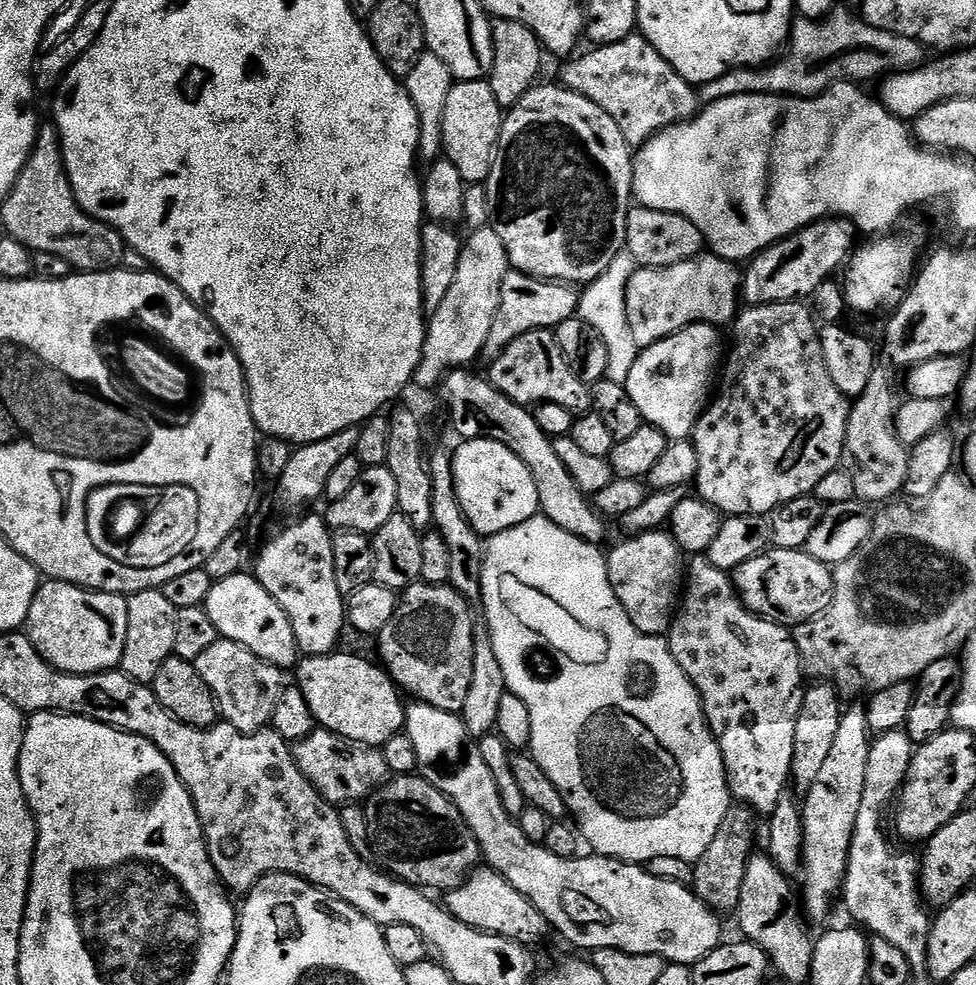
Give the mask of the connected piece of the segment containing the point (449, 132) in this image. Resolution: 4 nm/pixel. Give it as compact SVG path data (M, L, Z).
M487 79L453 83L450 94L446 94L446 110L442 114L442 152L447 160L458 166L458 174L462 174L465 185L480 186L487 180L502 125L502 109Z

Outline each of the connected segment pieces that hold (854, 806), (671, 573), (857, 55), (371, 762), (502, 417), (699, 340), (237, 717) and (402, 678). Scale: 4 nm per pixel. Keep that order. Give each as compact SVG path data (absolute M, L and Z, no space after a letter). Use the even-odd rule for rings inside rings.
M852 702L852 705L845 707L840 713L840 721L838 722L838 731L835 734L834 742L828 755L818 773L818 779L815 780L814 786L810 786L810 790L803 793L802 807L800 810L800 817L802 818L802 830L804 831L804 841L802 842L802 850L800 851L800 858L802 861L802 877L804 876L804 908L802 904L802 912L805 916L808 915L814 923L820 924L832 912L832 903L837 903L838 897L841 895L844 886L844 874L846 872L846 862L848 861L848 854L850 852L850 838L854 832L854 821L858 818L858 805L862 802L862 786L866 784L866 758L870 754L870 729L868 726L868 713L865 705L860 702Z
M662 530L642 532L635 538L621 541L621 544L613 546L612 553L606 557L612 592L637 632L644 636L663 637L672 623L674 605L678 600L676 579L680 576L682 554L671 537Z
M838 10L823 19L797 19L790 28L790 43L786 52L787 50L788 56L781 55L767 66L730 70L709 84L699 85L699 99L711 102L731 96L745 96L751 92L763 96L818 96L833 82L865 82L864 80L872 80L875 76L880 78L885 74L917 67L926 56L925 49L917 40L895 36L893 32L872 28L858 20L856 24L850 13Z
M313 730L306 738L295 741L292 758L298 770L302 770L304 777L316 787L320 798L333 806L367 801L389 775L380 749L367 748L365 744L347 744L341 736L323 730Z
M464 370L449 371L438 388L441 402L452 411L452 428L460 435L459 439L461 441L493 440L506 446L506 450L513 452L524 463L526 470L530 470L534 478L534 486L538 490L539 511L545 518L567 535L584 542L592 542L592 539L603 530L605 521L593 511L584 493L577 490L573 473L569 469L567 472L563 462L552 453L553 441L538 426L535 415L525 405L515 404L512 400L506 399L488 383L487 379L480 377L479 380L478 377L467 376L466 373L467 371Z
M714 324L686 326L643 349L630 370L626 381L630 402L640 411L641 421L655 428L669 442L688 440L692 427L709 403L714 377L722 364L720 332Z
M223 638L216 640L214 646L209 646L194 663L198 674L202 674L202 682L206 682L216 699L218 716L223 723L245 734L267 729L271 725L274 702L278 702L278 694L286 687L285 673L281 669L264 663L253 652L246 650L246 646Z
M411 584L399 593L396 609L378 637L379 663L397 689L409 692L413 701L453 714L463 713L476 649L463 603L460 593L448 584Z

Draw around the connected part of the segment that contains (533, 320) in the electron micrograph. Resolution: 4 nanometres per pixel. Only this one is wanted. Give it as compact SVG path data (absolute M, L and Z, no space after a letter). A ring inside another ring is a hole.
M510 270L500 283L500 297L490 332L484 343L483 355L497 356L514 338L537 330L555 330L562 322L573 319L578 312L578 292L566 284L553 284L521 272Z

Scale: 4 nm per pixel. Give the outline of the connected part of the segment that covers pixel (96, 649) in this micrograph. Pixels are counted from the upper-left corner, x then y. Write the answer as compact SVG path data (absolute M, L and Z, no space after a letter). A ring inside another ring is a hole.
M45 579L34 594L34 602L30 602L26 635L34 650L38 650L40 657L57 672L83 676L95 672L110 672L119 665L122 650L126 646L127 605L127 599L119 592L94 592L91 588L79 588L77 584Z

